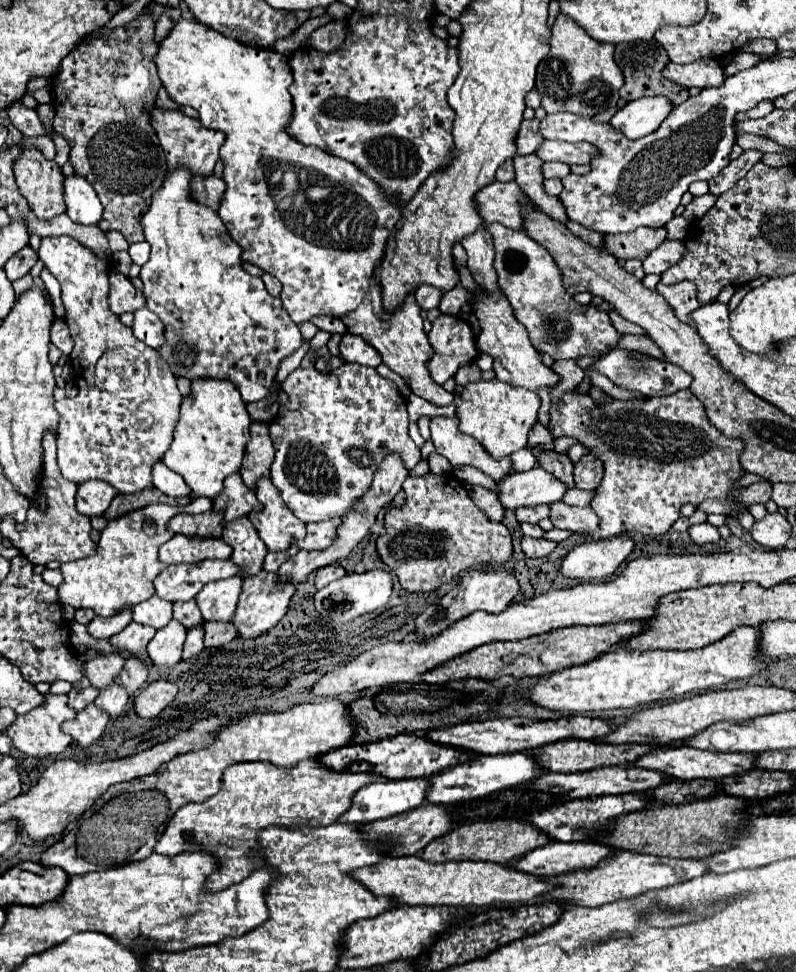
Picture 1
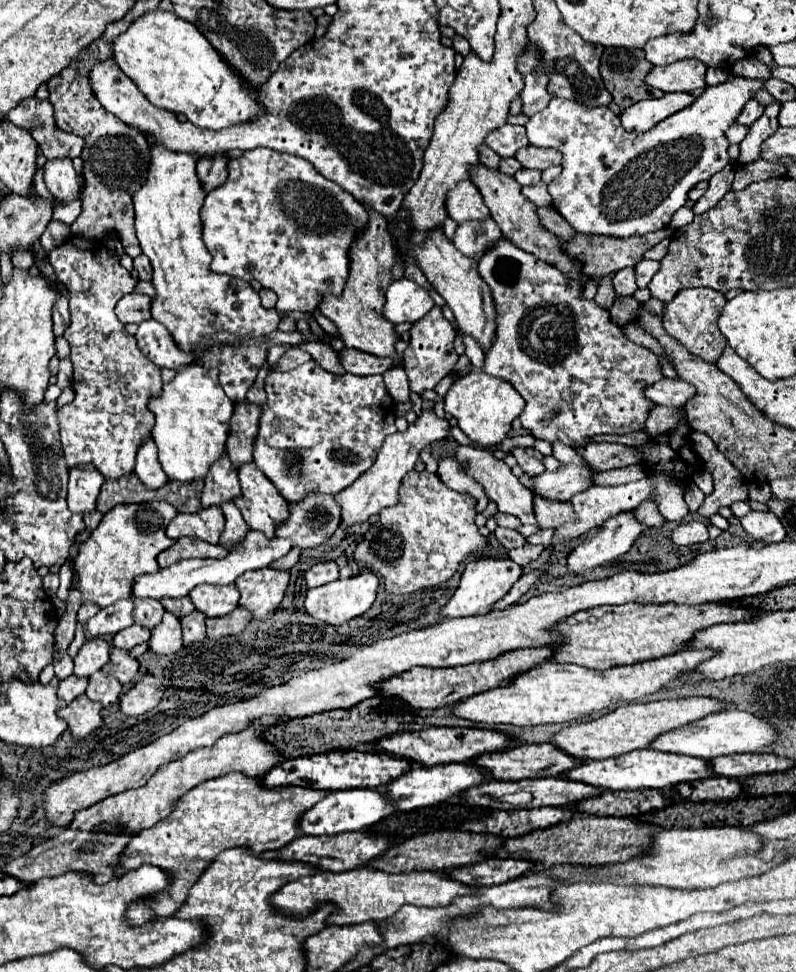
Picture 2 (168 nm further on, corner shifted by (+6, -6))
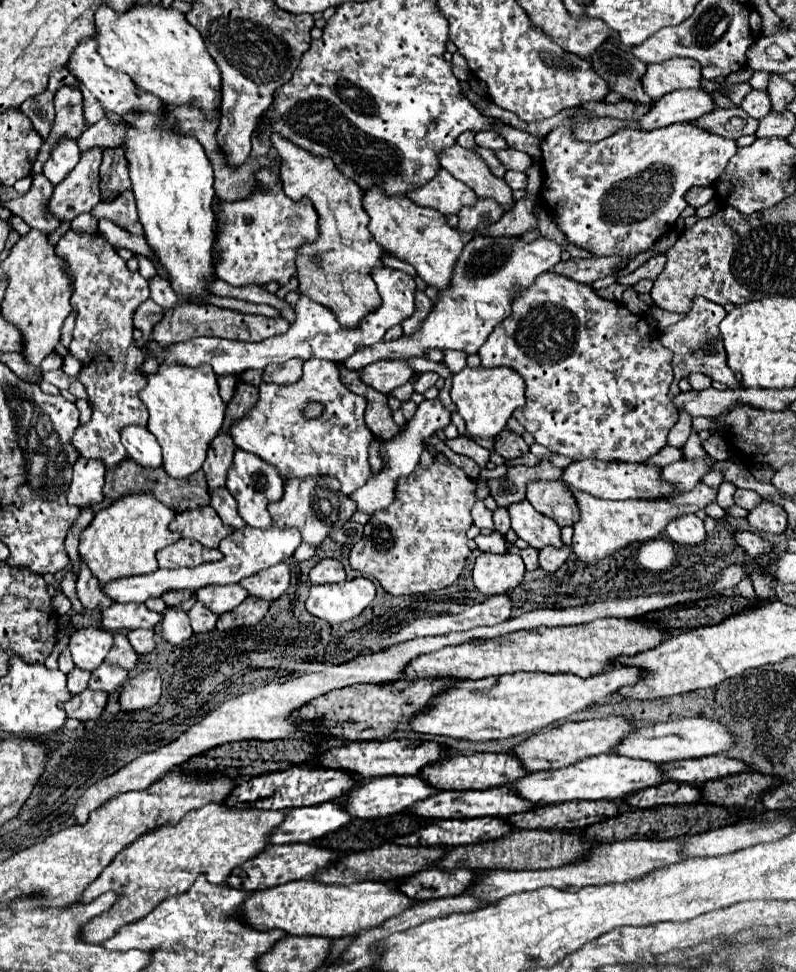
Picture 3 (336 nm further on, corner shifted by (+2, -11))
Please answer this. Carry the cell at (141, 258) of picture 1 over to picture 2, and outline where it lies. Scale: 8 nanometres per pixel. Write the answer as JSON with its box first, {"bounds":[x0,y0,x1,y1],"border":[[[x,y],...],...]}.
{"bounds":[134,254,150,282],"border":[[[140,254],[138,258],[134,258],[134,268],[136,268],[140,280],[150,282],[150,262],[148,262],[148,258],[144,254]]]}

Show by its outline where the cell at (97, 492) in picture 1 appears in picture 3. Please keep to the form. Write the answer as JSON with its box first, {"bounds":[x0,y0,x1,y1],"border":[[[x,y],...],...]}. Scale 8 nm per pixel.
{"bounds":[68,459,106,507],"border":[[[82,459],[74,463],[74,477],[68,489],[68,503],[76,507],[94,505],[104,499],[104,471],[106,465],[98,459]]]}

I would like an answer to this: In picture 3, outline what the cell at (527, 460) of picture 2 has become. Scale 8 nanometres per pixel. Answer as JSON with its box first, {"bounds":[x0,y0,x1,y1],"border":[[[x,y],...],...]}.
{"bounds":[494,429,528,459],"border":[[[504,429],[494,437],[494,451],[500,453],[504,459],[516,459],[522,453],[528,453],[528,445],[518,433]]]}

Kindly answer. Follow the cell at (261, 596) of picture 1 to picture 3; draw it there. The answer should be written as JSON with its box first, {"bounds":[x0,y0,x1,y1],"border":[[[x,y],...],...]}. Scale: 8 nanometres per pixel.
{"bounds":[242,563,290,601],"border":[[[278,563],[278,567],[268,567],[258,575],[242,579],[242,587],[248,589],[250,595],[266,601],[276,601],[282,593],[286,593],[288,585],[290,585],[290,569],[286,563]]]}

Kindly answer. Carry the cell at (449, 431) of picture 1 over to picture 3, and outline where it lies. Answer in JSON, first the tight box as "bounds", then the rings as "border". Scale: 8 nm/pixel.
{"bounds":[508,501,562,549],"border":[[[528,501],[516,503],[508,507],[512,517],[512,529],[520,539],[524,539],[530,547],[542,549],[542,547],[562,547],[560,539],[560,527],[546,515],[538,513]]]}

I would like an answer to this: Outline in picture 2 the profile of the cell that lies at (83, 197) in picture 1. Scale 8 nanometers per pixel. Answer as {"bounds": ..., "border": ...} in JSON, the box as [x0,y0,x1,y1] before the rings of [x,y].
{"bounds":[44,160,80,204],"border":[[[48,160],[46,162],[46,172],[44,172],[44,182],[50,194],[66,204],[72,204],[80,200],[80,176],[72,166],[72,160]]]}

